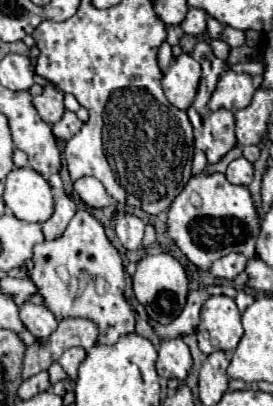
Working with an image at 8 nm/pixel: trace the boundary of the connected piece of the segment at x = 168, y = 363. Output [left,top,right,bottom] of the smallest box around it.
[157,338,191,380]

